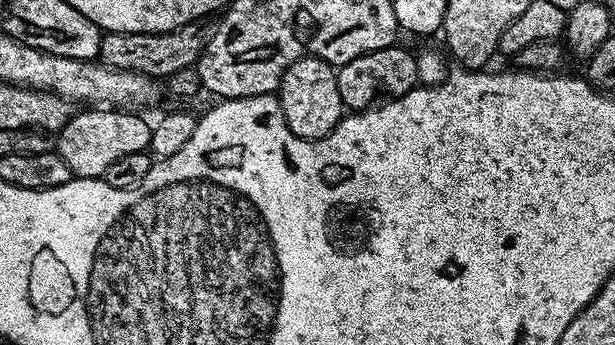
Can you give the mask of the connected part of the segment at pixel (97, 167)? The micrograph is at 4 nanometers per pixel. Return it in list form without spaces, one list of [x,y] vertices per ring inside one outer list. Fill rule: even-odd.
[[[88,107],[85,110],[85,113],[73,112],[54,141],[55,152],[66,159],[66,167],[70,167],[76,177],[103,178],[110,163],[118,163],[122,155],[145,152],[151,146],[152,125],[136,114],[139,112],[117,111],[112,107]]]

